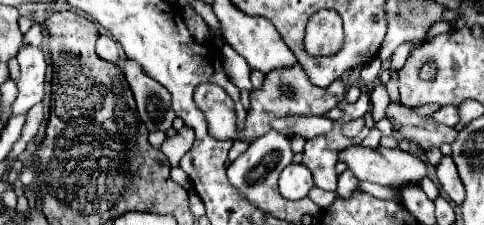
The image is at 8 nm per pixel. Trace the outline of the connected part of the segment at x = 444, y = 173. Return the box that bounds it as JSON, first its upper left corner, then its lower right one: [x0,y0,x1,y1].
[436,155,464,203]

